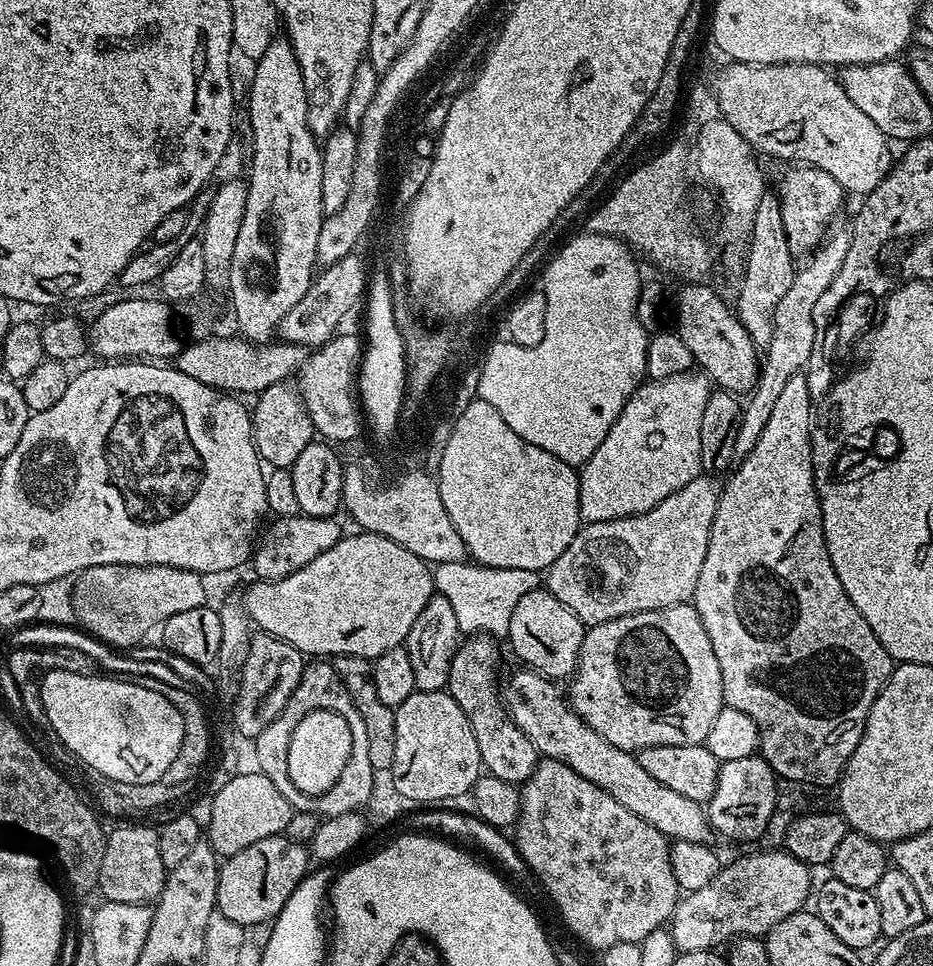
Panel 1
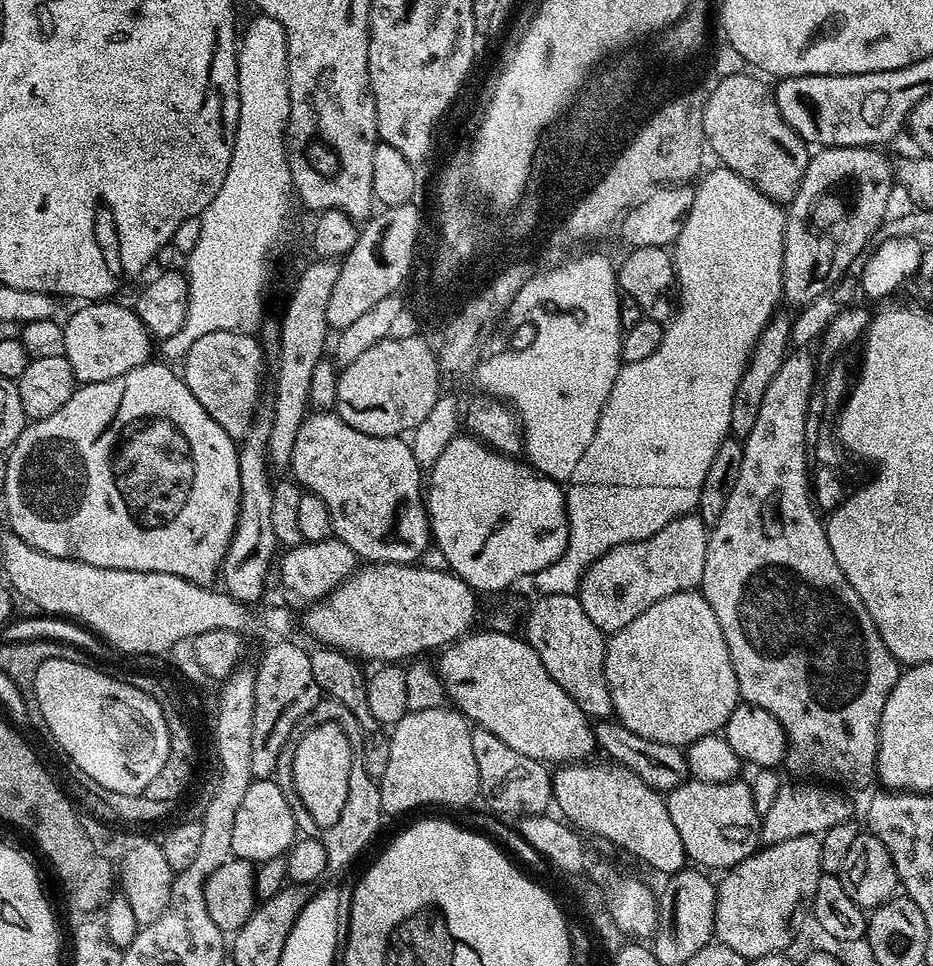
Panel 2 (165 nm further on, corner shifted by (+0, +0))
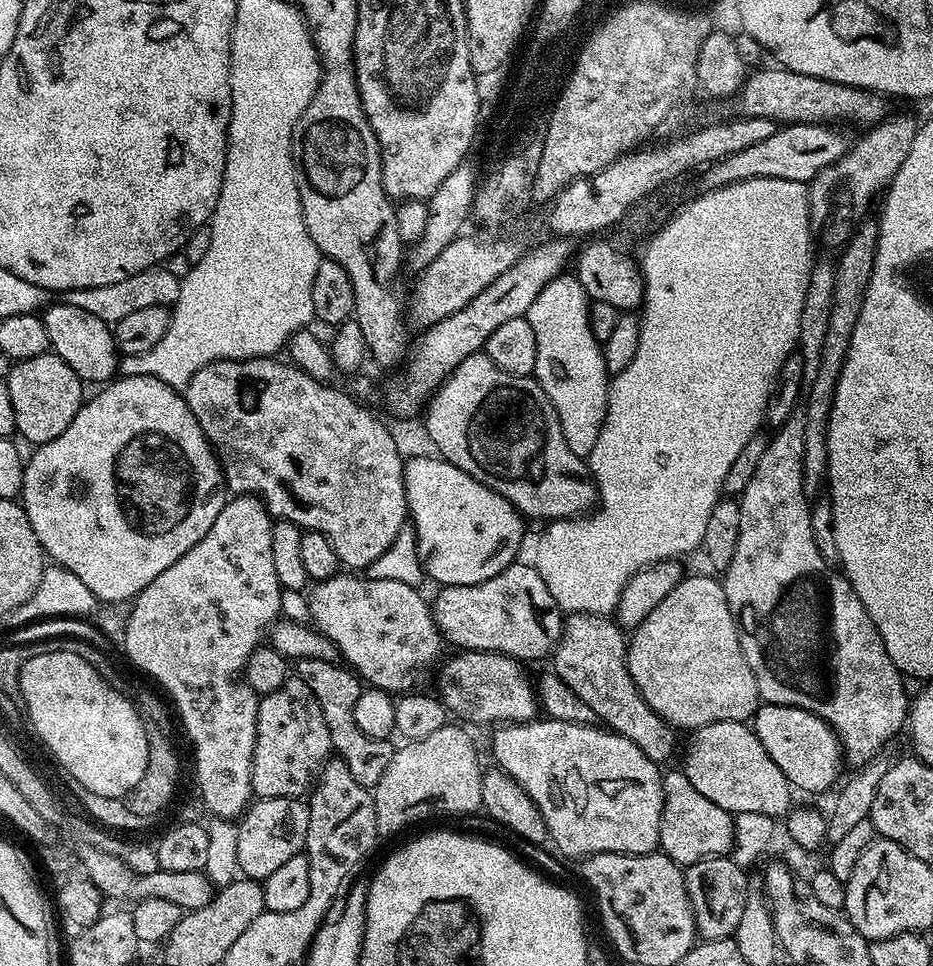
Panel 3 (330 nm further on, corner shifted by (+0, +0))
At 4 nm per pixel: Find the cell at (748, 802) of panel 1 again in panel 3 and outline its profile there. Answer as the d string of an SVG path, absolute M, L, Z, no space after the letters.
M665 771L662 779L664 805L660 815L659 851L665 852L675 864L681 866L697 864L705 856L728 856L735 842L734 816L714 805L705 795L698 794L683 771Z

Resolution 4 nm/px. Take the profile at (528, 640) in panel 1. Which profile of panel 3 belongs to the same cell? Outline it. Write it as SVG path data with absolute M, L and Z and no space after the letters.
M585 612L565 615L564 629L550 663L551 671L556 672L558 678L562 678L562 682L566 682L566 686L590 706L590 710L594 710L601 725L630 738L630 742L634 742L634 746L658 766L671 758L676 748L677 729L654 714L638 686L634 686L634 678L630 678L628 669L626 632L615 619Z

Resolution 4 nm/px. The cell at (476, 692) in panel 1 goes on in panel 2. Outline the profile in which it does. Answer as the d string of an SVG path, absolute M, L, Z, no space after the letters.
M479 726L473 727L470 743L474 750L474 762L478 762L479 799L485 800L493 813L504 818L542 816L553 807L553 773L549 765L534 758L526 758L526 754L506 746L498 734L490 734L490 730Z

